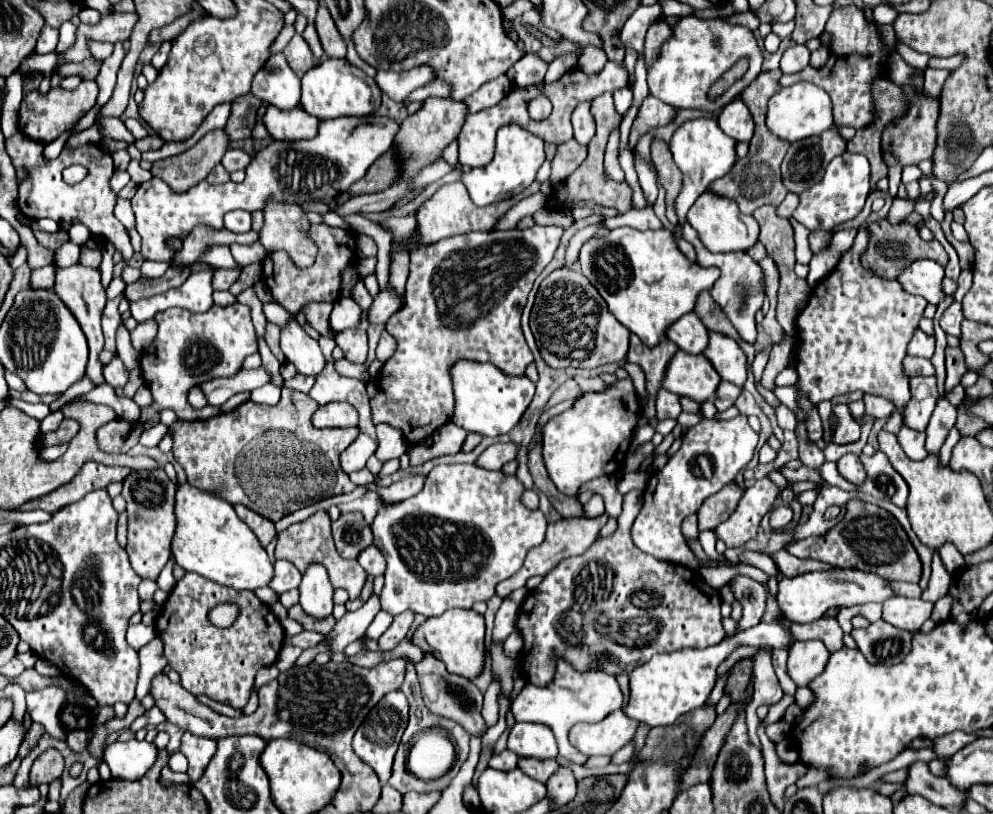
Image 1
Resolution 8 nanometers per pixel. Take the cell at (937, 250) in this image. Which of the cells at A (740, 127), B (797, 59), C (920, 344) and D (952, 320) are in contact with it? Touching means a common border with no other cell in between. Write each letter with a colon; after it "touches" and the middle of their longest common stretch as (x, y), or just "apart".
A: apart
B: apart
C: apart
D: apart

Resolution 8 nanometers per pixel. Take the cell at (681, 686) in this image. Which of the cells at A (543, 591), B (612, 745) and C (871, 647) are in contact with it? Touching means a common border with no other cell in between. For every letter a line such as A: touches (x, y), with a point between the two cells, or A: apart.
A: touches (677, 649)
B: touches (629, 717)
C: apart

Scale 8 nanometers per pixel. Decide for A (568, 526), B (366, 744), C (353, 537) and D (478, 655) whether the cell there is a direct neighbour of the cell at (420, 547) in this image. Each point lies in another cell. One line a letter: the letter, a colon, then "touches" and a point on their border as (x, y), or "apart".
A: touches (524, 560)
B: apart
C: touches (372, 533)
D: touches (448, 610)

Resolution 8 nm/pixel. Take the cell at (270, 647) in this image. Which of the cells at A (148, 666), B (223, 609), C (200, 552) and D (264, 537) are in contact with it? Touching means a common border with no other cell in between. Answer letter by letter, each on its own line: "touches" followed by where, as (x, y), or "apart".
A: touches (163, 648)
B: touches (232, 622)
C: touches (218, 583)
D: apart

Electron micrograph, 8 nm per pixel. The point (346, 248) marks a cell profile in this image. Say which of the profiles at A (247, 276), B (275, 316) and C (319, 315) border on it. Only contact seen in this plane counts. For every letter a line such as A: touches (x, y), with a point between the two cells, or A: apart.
A: touches (261, 272)
B: touches (284, 307)
C: touches (316, 302)

